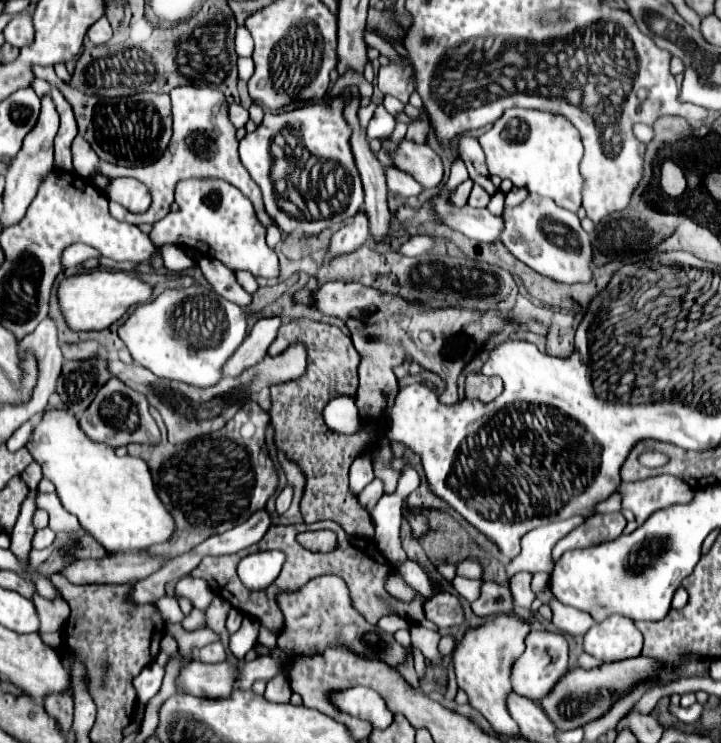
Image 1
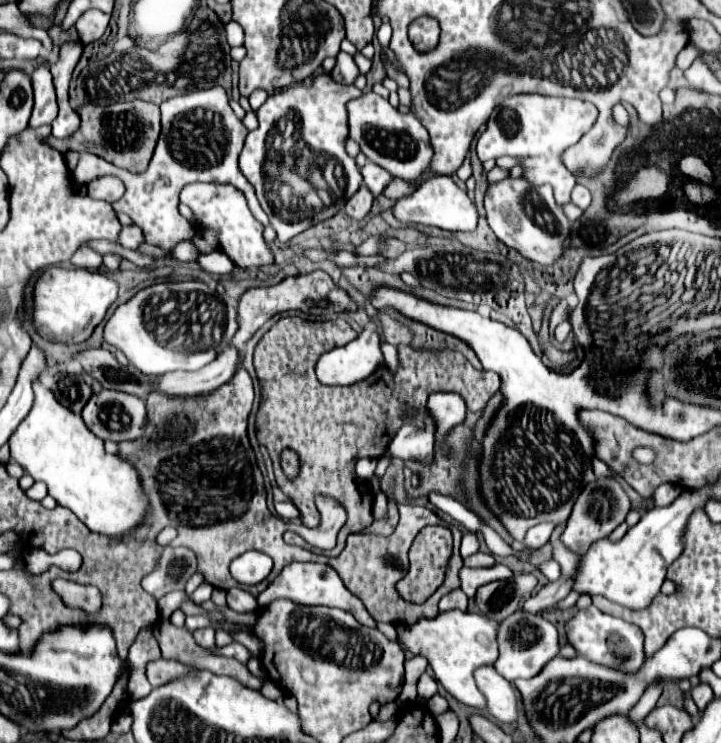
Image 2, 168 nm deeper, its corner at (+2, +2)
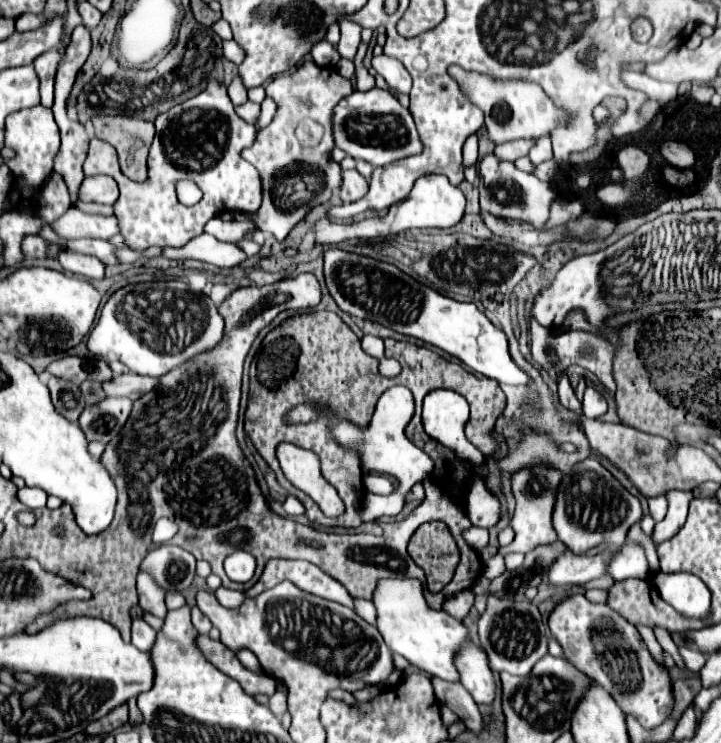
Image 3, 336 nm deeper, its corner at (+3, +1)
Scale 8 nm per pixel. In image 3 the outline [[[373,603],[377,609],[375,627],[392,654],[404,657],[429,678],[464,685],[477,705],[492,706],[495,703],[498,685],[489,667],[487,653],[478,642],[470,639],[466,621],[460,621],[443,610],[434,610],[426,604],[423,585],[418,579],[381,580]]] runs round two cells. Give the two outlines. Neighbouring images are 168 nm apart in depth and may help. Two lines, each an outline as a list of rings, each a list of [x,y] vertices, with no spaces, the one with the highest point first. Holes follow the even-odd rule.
[[[418,579],[381,580],[373,603],[377,609],[375,627],[380,631],[392,654],[404,657],[429,678],[436,677],[459,684],[460,675],[456,668],[456,660],[462,648],[473,641],[470,639],[466,621],[460,621],[443,610],[434,610],[428,606],[423,594],[423,585]]]
[[[472,642],[462,648],[456,668],[459,670],[460,682],[472,695],[477,705],[495,703],[498,685],[496,677],[489,667],[489,659],[478,642]]]

